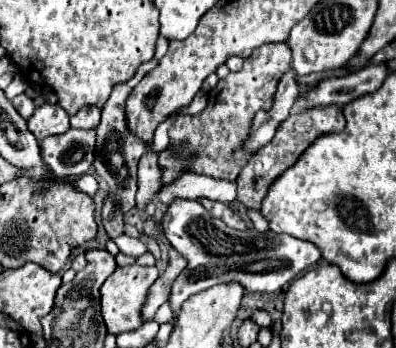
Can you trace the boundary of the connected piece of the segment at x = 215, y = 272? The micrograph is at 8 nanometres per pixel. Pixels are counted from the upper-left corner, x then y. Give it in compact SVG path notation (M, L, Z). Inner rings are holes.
M175 200L169 206L161 228L171 246L187 258L187 266L175 280L169 298L175 314L189 296L221 282L241 282L245 292L275 292L321 258L315 244L289 234L275 234L273 230L259 234L255 228L243 232L233 230L193 200Z

